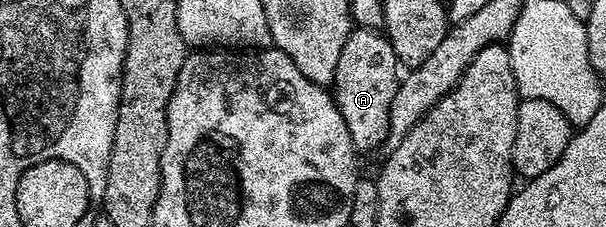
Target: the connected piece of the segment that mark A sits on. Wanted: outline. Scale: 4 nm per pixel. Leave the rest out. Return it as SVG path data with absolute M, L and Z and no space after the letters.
M354 27L347 42L343 42L343 50L339 50L339 66L335 66L331 95L337 104L339 114L343 114L343 122L347 122L347 134L351 134L351 142L358 153L373 152L377 147L380 149L384 145L389 133L391 101L395 99L398 83L399 65L388 36L376 28Z

